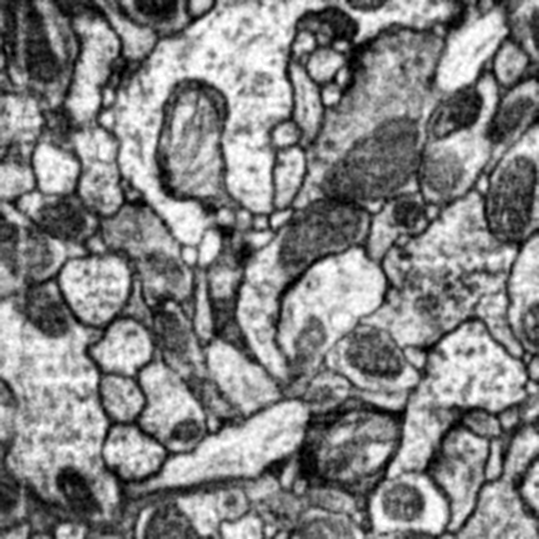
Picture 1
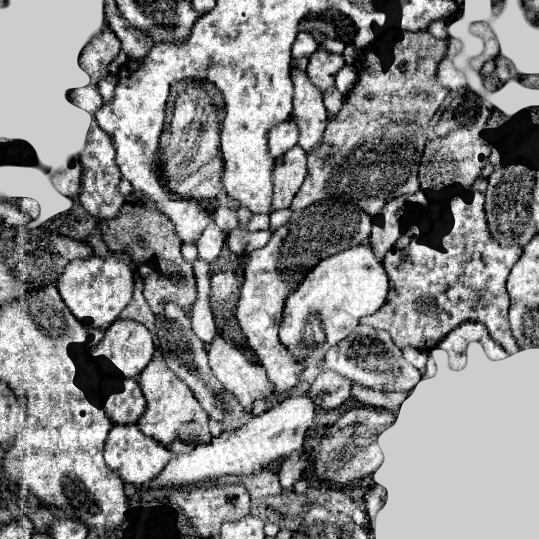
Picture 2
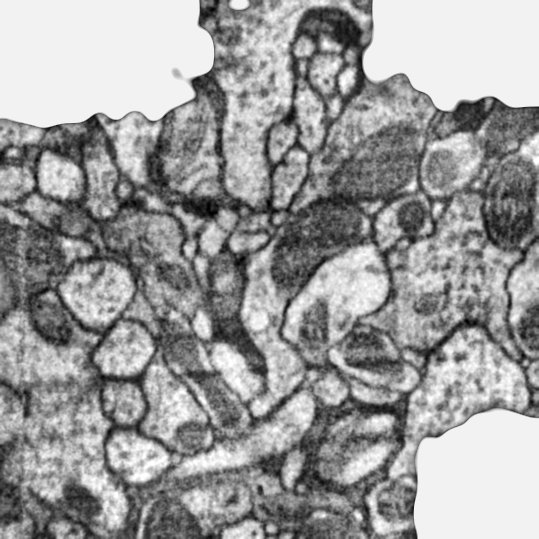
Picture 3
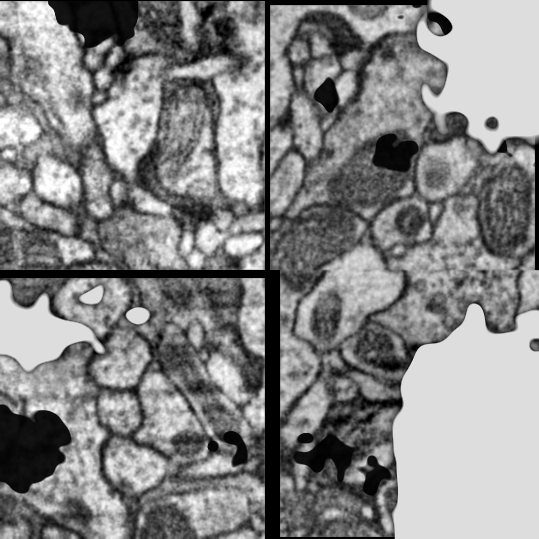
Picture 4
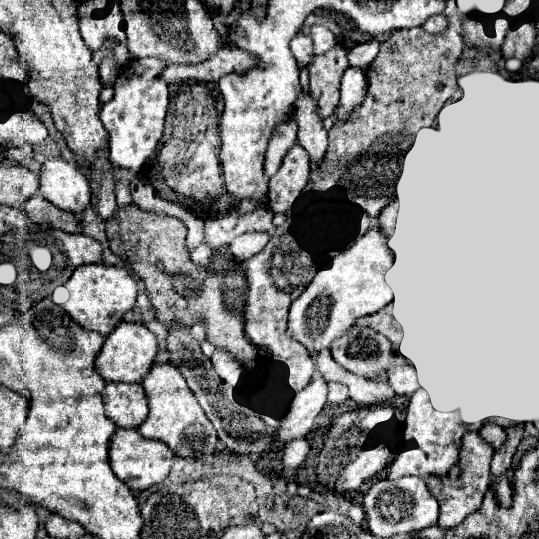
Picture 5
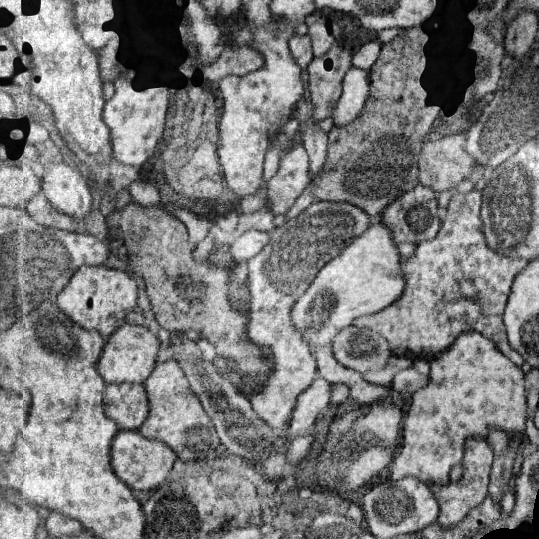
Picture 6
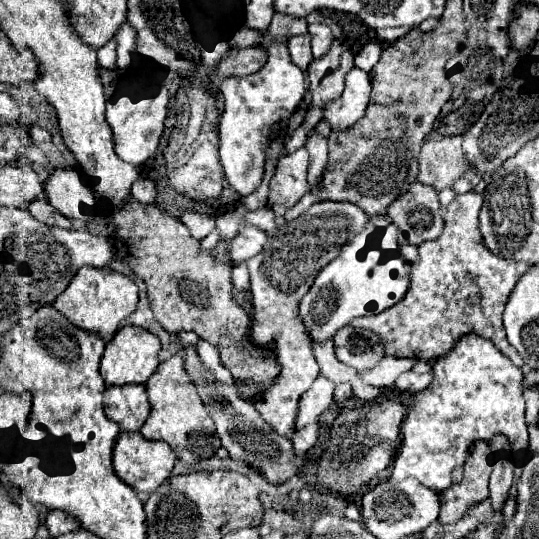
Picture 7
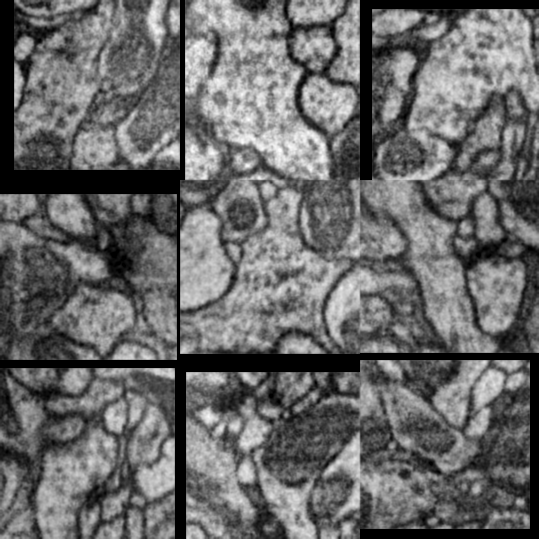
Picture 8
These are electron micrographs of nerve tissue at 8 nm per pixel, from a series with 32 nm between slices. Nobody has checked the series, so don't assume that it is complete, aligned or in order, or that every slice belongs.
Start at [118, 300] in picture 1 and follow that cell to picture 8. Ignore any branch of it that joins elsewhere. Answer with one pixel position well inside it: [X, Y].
[96, 317]

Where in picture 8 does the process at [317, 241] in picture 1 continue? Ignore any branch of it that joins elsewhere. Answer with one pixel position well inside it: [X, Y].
[289, 466]

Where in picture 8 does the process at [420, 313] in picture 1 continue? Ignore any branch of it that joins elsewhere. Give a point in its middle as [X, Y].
[280, 287]

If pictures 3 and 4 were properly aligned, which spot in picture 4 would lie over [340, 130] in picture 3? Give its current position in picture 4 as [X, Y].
[336, 134]

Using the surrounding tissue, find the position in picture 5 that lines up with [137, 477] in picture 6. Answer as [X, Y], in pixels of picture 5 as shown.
[137, 477]

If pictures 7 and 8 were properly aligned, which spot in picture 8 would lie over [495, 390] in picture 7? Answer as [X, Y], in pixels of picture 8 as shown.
[507, 39]

